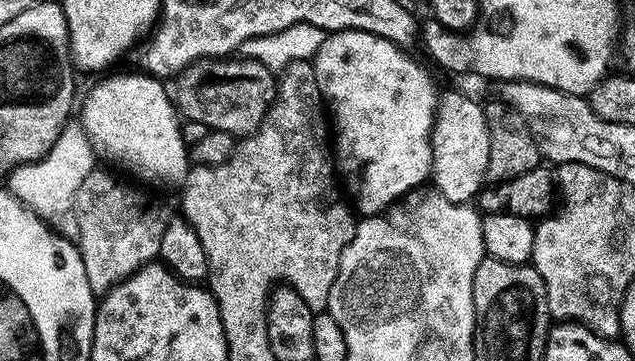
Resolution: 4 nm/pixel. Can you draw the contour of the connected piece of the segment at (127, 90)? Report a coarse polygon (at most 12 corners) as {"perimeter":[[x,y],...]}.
{"perimeter":[[116,77],[81,106],[91,146],[181,186],[192,168],[161,80]]}

